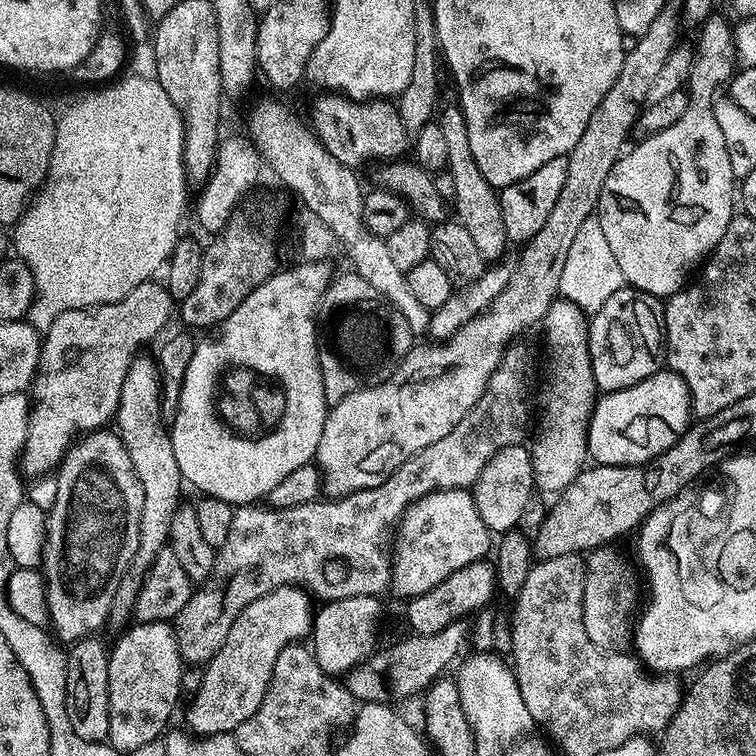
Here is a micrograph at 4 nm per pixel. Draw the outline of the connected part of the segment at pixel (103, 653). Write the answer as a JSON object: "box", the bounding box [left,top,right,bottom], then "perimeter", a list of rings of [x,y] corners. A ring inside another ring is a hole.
{"box":[67,635,110,742],"perimeter":[[[99,635],[85,636],[67,649],[68,657],[68,713],[74,734],[83,740],[104,742],[110,730],[110,670],[108,669],[109,645],[100,641]]]}

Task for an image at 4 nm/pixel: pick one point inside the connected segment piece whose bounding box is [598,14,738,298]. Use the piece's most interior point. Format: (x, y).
(667, 201)

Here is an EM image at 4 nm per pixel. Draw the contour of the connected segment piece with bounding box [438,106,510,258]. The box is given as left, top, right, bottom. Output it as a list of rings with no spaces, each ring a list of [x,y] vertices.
[[[453,106],[444,112],[444,117],[439,117],[440,128],[445,132],[446,143],[449,147],[447,171],[452,171],[452,192],[456,195],[455,219],[466,230],[470,230],[470,238],[483,251],[485,257],[500,256],[504,247],[510,244],[504,218],[502,205],[497,189],[490,186],[480,169],[477,153],[470,146],[468,127],[464,121],[464,113],[459,107]]]

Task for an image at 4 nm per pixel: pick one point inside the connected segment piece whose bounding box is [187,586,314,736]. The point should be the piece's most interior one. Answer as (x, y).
(237, 678)

